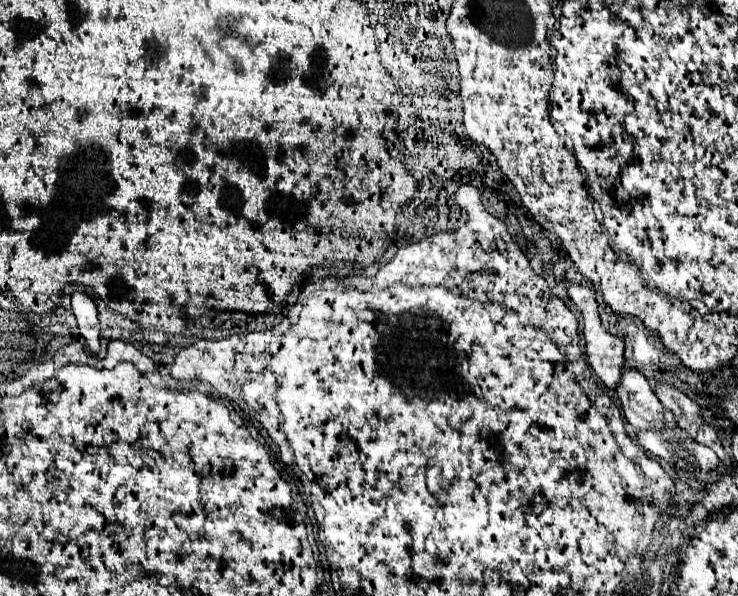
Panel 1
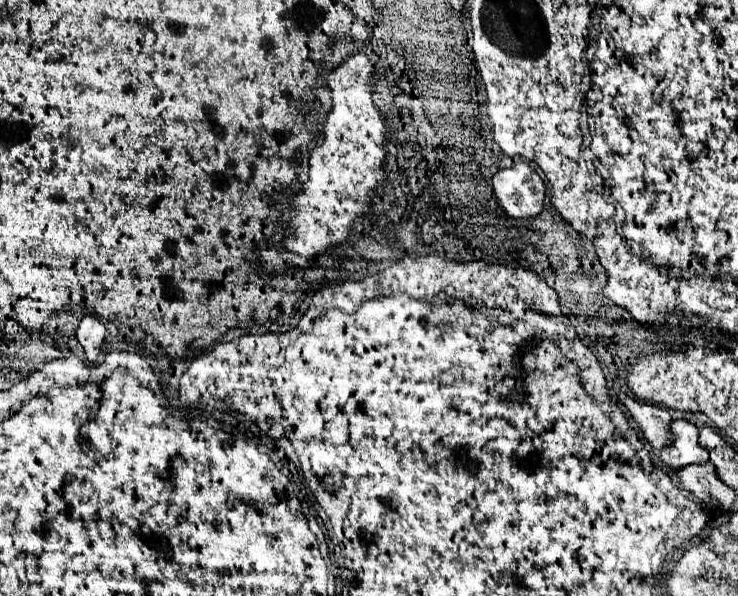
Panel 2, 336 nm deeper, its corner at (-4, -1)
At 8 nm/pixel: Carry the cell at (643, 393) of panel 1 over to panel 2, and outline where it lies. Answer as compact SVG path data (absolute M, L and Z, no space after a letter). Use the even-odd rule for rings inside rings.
M672 420L672 444L658 450L658 460L670 468L708 462L708 452L698 444L698 428L686 420Z

